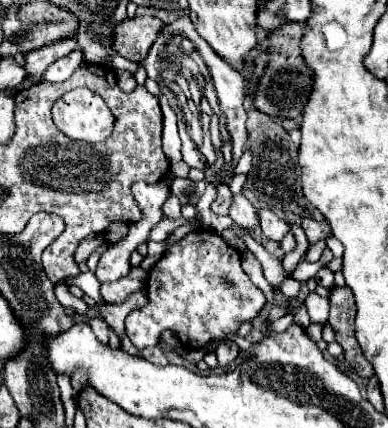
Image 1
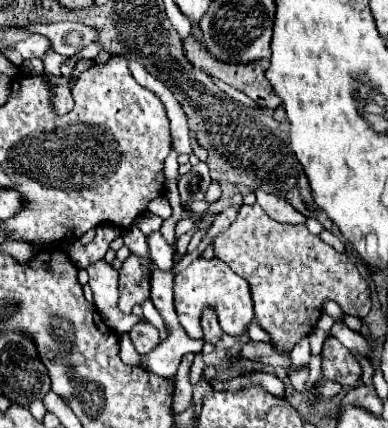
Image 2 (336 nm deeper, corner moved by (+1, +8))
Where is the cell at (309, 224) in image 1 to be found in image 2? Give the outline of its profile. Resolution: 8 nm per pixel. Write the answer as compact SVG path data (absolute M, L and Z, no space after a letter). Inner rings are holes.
M256 190L256 202L262 206L262 210L278 220L278 222L288 222L288 224L304 224L306 222L306 216L300 214L298 210L294 210L284 198L278 198L274 194L268 194L268 192L260 192Z

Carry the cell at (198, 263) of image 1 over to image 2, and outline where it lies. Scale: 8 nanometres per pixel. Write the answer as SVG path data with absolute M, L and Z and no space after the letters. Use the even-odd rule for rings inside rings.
M196 258L182 274L176 276L176 284L174 284L174 304L176 304L176 314L178 314L180 326L188 332L190 338L202 338L200 312L206 306L212 306L218 312L220 326L222 326L222 330L228 336L240 336L240 334L244 334L246 328L248 328L248 324L254 318L248 282L242 280L238 274L234 274L218 258L212 258L212 260Z

